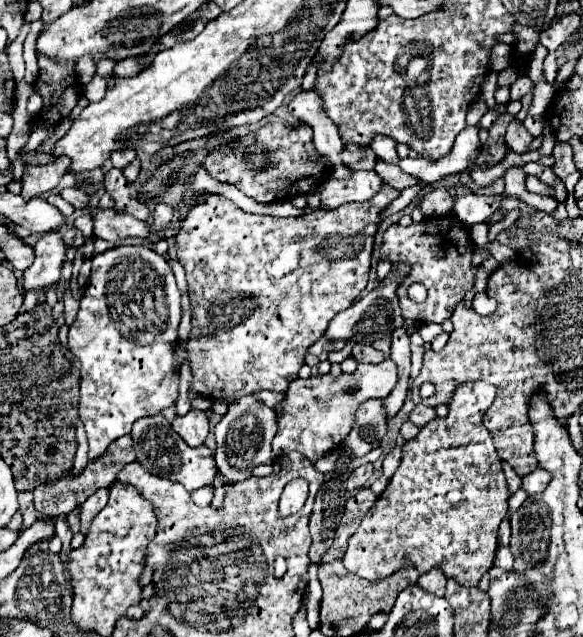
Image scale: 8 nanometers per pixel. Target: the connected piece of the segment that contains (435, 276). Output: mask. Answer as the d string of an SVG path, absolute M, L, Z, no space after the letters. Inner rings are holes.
M453 214L447 218L429 218L423 224L411 224L411 226L389 226L389 230L383 234L383 244L381 244L381 254L383 258L389 258L395 264L407 262L411 264L411 274L399 286L399 302L403 310L403 318L409 318L413 322L435 322L441 324L443 320L449 320L453 314L453 308L457 302L463 300L463 296L473 288L473 278L477 268L471 266L471 240L467 236L467 226L461 224ZM415 282L421 282L429 296L423 304L417 304L409 300L407 288Z

